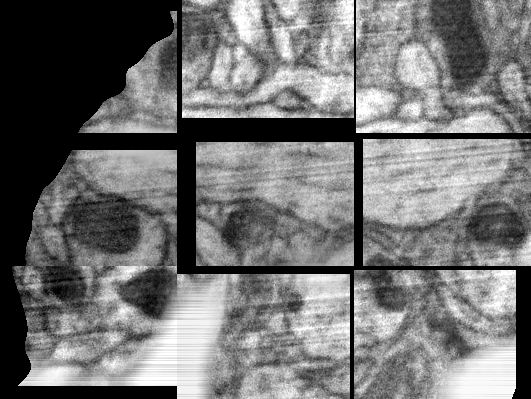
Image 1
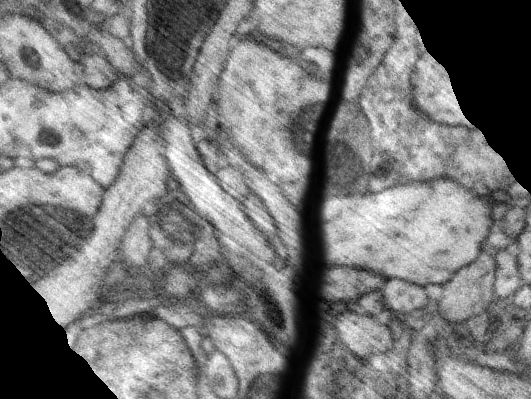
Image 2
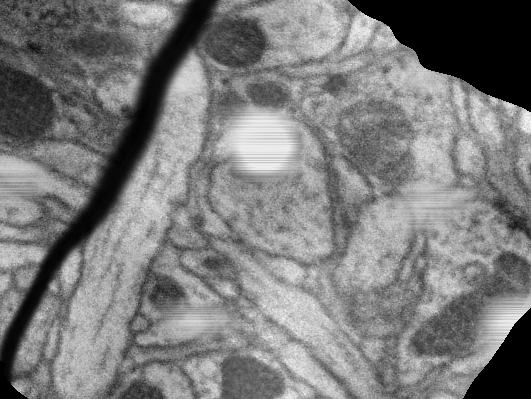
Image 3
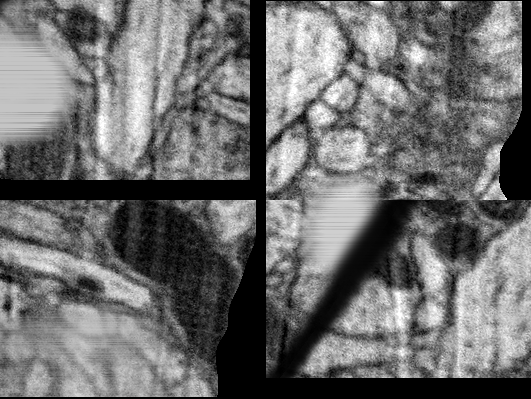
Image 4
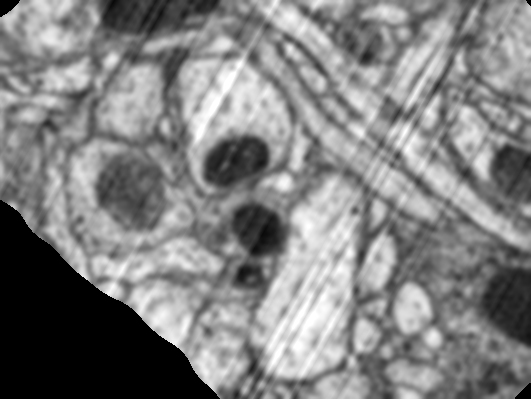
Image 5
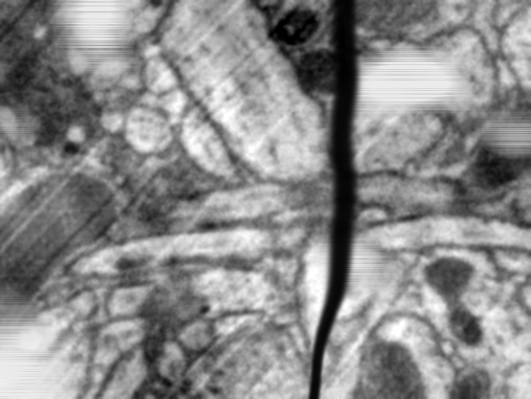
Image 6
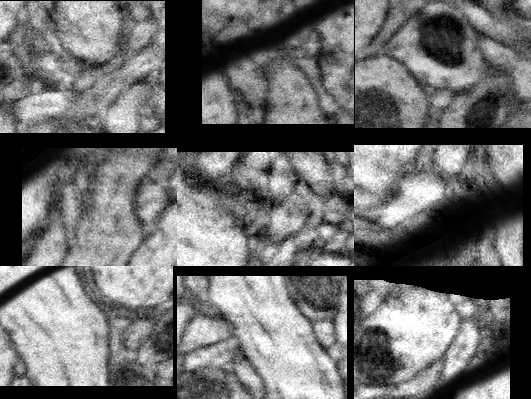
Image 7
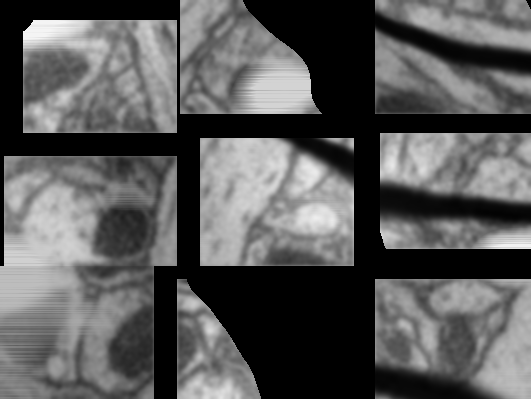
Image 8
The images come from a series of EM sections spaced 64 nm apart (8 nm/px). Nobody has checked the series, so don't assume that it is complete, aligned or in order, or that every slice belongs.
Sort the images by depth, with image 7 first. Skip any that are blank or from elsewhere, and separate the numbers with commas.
7, 1, 8, 3, 4, 6, 5, 2

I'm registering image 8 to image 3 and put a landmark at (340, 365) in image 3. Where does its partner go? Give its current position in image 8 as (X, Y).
(166, 76)

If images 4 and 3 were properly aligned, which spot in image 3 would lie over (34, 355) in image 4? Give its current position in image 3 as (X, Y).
(8, 266)

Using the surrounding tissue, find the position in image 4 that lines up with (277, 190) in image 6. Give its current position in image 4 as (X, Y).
(498, 372)

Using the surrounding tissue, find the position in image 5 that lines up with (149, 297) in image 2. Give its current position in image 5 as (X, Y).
(448, 41)

